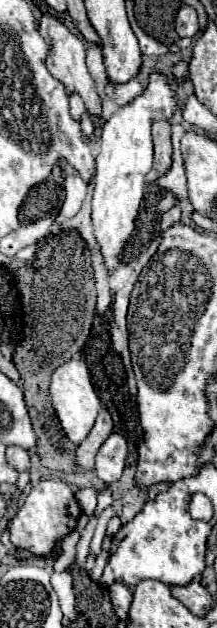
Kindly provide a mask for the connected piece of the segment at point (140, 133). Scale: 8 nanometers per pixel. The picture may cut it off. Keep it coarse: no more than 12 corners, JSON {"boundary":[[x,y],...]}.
{"boundary":[[153,71],[103,125],[93,227],[121,265],[153,165],[151,125],[179,99]]}

